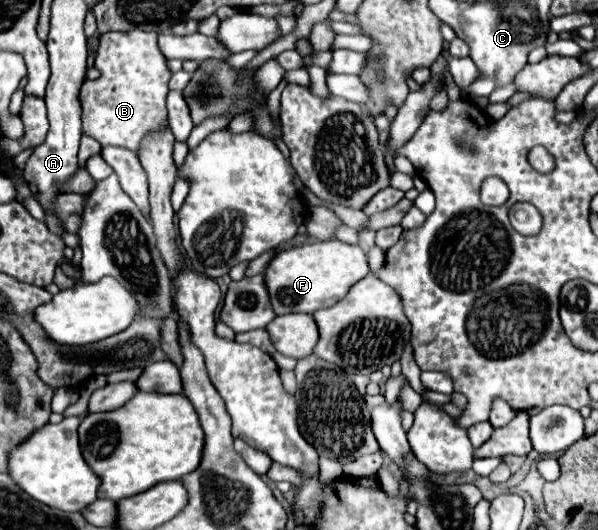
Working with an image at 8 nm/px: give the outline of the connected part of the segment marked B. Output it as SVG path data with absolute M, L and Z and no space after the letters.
M131 30L131 32L101 34L95 68L99 70L99 78L85 80L79 94L79 100L83 106L83 134L95 138L101 146L123 146L135 152L139 148L141 138L147 132L155 130L159 124L165 124L167 120L165 96L169 92L167 82L171 78L171 72L165 64L165 56L157 48L157 32Z

